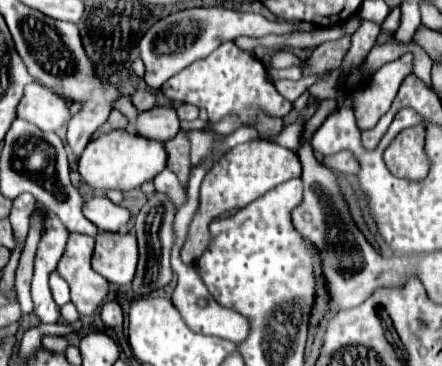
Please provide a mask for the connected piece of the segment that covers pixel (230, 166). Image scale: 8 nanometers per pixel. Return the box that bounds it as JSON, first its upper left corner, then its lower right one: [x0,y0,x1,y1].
[182,139,302,265]

